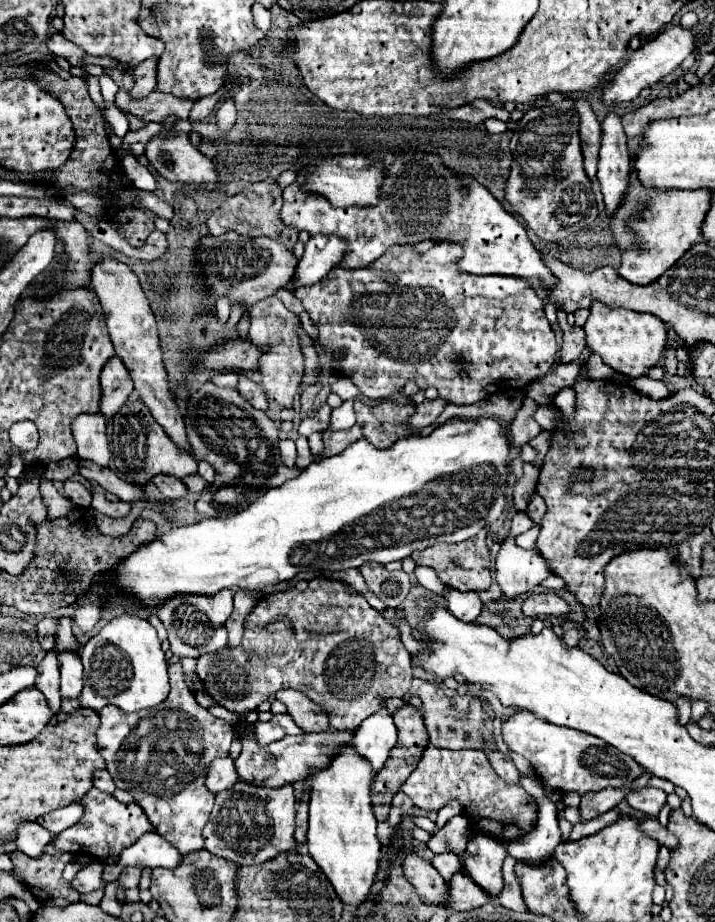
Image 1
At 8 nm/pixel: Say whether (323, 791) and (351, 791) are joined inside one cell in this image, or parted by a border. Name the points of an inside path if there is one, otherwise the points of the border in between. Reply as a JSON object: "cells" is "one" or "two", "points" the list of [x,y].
{"cells":"one","points":[[339,784]]}

